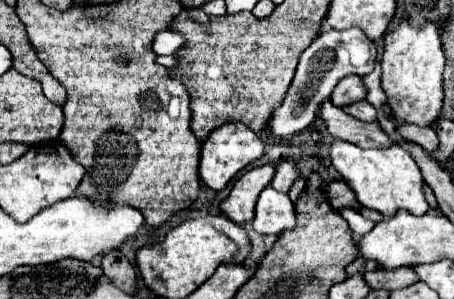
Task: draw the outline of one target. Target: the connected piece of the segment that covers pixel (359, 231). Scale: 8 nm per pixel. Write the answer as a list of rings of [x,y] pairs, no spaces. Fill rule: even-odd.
[[[341,209],[339,213],[341,213],[341,217],[349,223],[349,227],[353,229],[353,233],[359,235],[359,237],[363,237],[365,233],[369,233],[369,231],[375,227],[373,221],[365,219],[361,213],[355,213],[353,209]]]

